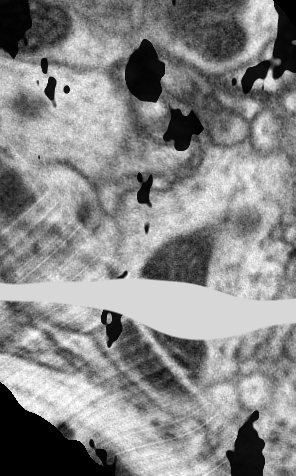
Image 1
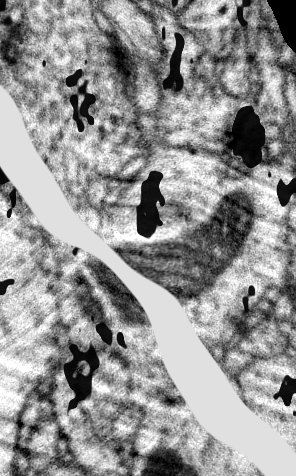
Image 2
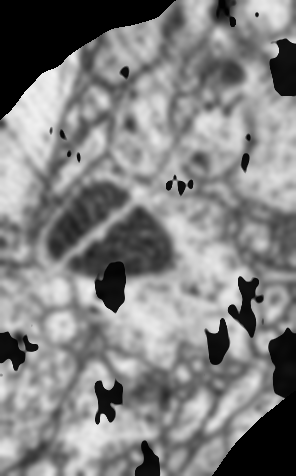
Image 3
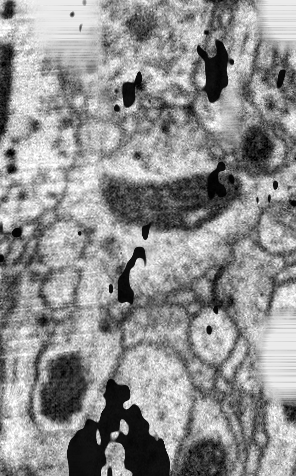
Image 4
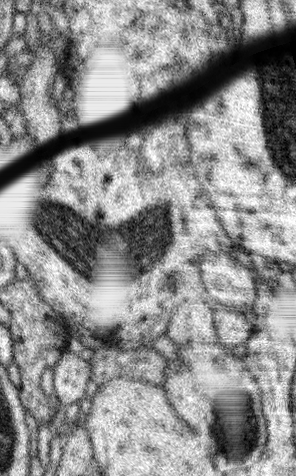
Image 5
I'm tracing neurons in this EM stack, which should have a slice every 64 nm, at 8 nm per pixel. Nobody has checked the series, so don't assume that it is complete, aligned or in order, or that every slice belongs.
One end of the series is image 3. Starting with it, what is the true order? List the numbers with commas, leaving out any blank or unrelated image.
3, 1, 2, 5, 4

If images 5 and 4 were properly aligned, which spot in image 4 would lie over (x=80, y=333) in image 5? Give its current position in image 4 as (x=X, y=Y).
(x=204, y=285)

